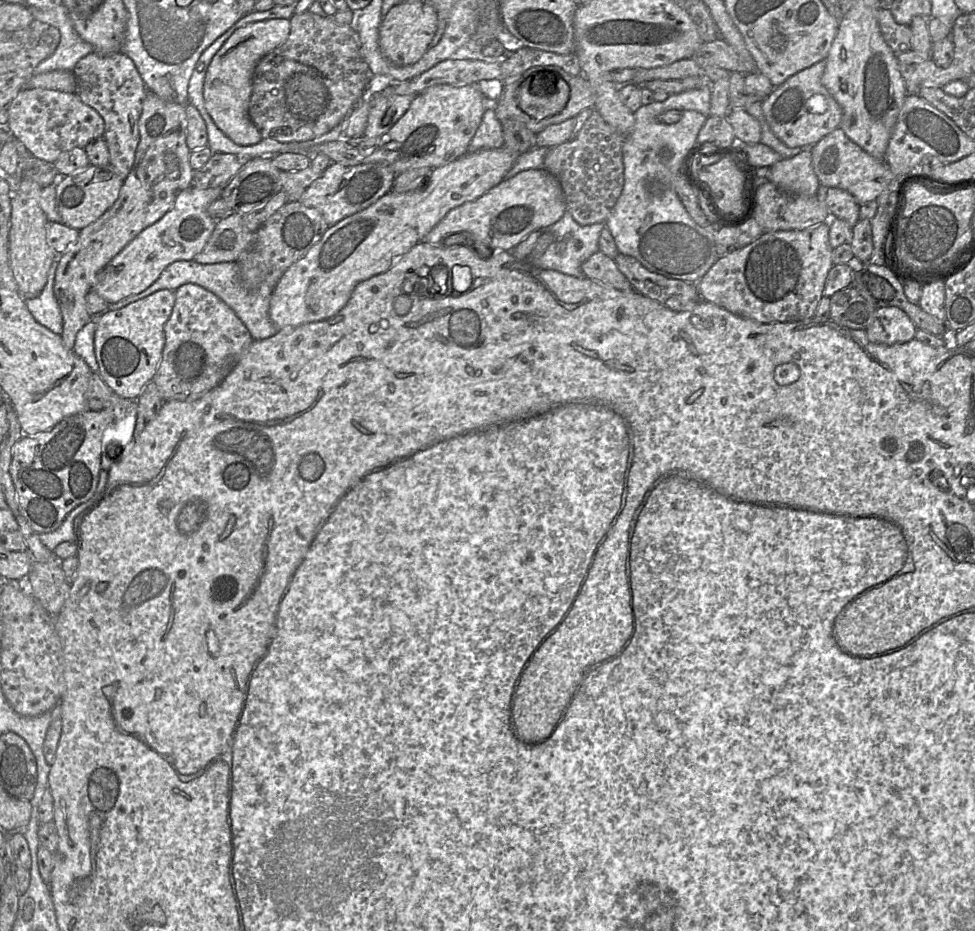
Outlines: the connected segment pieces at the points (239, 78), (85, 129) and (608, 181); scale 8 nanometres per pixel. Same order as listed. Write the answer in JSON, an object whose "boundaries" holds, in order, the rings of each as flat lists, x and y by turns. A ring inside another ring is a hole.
{"boundaries":[[[270,19,249,23,237,29,212,58,204,79,205,108,229,139,240,146,259,143,262,136,248,114,254,70,258,62,283,44,290,33,290,20]],[[24,87,6,107,8,131,21,141,36,158,54,163,64,152,83,148,91,141,103,138,105,126,102,117,72,93,57,90]],[[592,109,591,115,587,118,587,120,585,121,585,123,583,124,583,126,576,135,573,135,572,131,571,139,553,148,549,148,549,151,545,156,543,166,547,171,549,171,559,180,566,200,566,209,571,213,572,217,578,224,586,226,595,223,604,223,609,217,618,198,620,197,624,186,624,165,623,165,623,154,622,154,623,140,624,137,614,127,609,125,596,110]]]}

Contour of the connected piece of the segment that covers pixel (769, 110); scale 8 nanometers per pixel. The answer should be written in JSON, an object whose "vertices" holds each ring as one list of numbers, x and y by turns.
{"vertices":[[824,59,797,72,775,87,762,102,762,111,770,129,790,148,814,146,840,125,842,109,821,82,825,66]]}

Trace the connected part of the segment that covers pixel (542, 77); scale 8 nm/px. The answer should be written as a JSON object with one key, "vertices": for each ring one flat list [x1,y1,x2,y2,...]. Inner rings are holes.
{"vertices":[[555,71,533,73,518,89,518,104,523,112,543,119,561,112,566,106,570,88]]}

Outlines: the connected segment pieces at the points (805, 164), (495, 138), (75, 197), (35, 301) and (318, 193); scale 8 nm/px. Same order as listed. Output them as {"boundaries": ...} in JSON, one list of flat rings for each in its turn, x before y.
{"boundaries":[[[811,149,772,165,768,172,768,180,787,192,815,196,820,182,813,170]],[[489,104,476,133,470,141,468,152,481,149,495,149,503,147,503,145,502,124,496,116,495,104]],[[90,164,76,173,60,176,56,183,56,205,62,223,81,231,95,222,116,202,123,182,110,164,101,167]],[[58,256,52,263,47,282,41,293,32,298,25,298,26,305,37,322,61,335,63,331,63,317,59,303,54,295,54,283]],[[331,162,322,175,304,191,299,202,317,209,329,226,364,210,392,189,396,172,383,163,344,166]]]}

